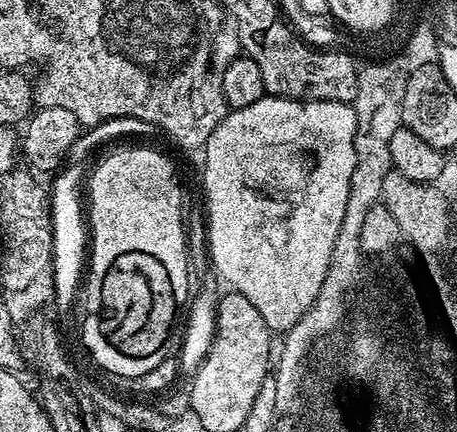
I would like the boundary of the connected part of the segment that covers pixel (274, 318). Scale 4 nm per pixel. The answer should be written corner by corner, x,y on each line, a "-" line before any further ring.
266,95
252,105
233,108
224,116
204,148
206,164
202,167
202,183
206,186
206,215
210,218
208,228
208,259
214,262
222,279
233,290
240,292
264,317
271,332
293,332
301,318
316,301
329,271
333,245
336,243
340,225
344,221
344,209
348,209
348,191
352,185
352,171
356,169
356,113
353,106
340,101
312,101
311,99
281,99
279,95

